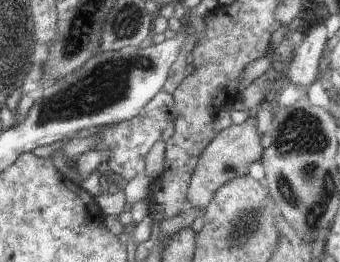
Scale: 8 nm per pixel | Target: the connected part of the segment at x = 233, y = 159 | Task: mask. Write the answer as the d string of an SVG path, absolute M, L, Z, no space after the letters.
M254 113L240 125L231 125L221 132L218 132L214 139L205 147L205 150L198 158L198 163L194 168L188 193L186 194L189 204L187 207L197 206L206 208L211 202L218 188L237 177L247 176L249 165L262 157L262 147L264 139L257 134L256 118Z

